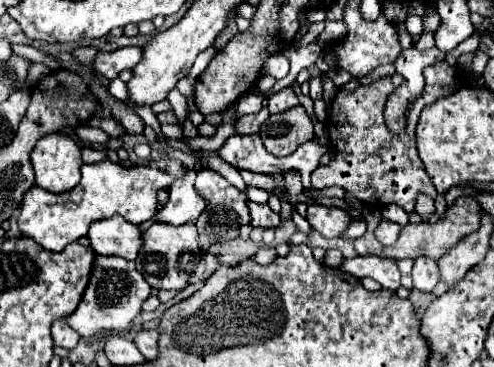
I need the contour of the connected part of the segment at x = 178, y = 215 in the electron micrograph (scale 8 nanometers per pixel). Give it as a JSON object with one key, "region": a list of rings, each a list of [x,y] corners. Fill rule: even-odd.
{"region":[[[185,174],[181,182],[175,182],[169,190],[169,202],[157,212],[159,222],[167,224],[187,224],[193,222],[205,212],[205,200],[195,192],[193,178]]]}

